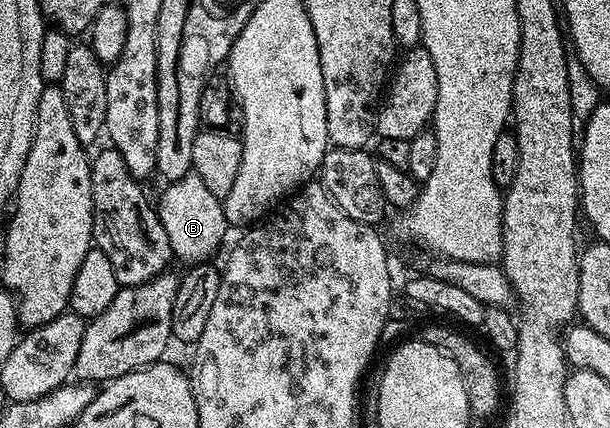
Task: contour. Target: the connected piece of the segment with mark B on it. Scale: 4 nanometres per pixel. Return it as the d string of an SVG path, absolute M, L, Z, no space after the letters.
M189 173L181 180L166 183L162 187L163 195L157 202L157 213L165 228L165 236L169 236L172 255L186 264L199 264L207 258L223 242L229 233L227 217L223 211L223 203L201 180L201 176Z

